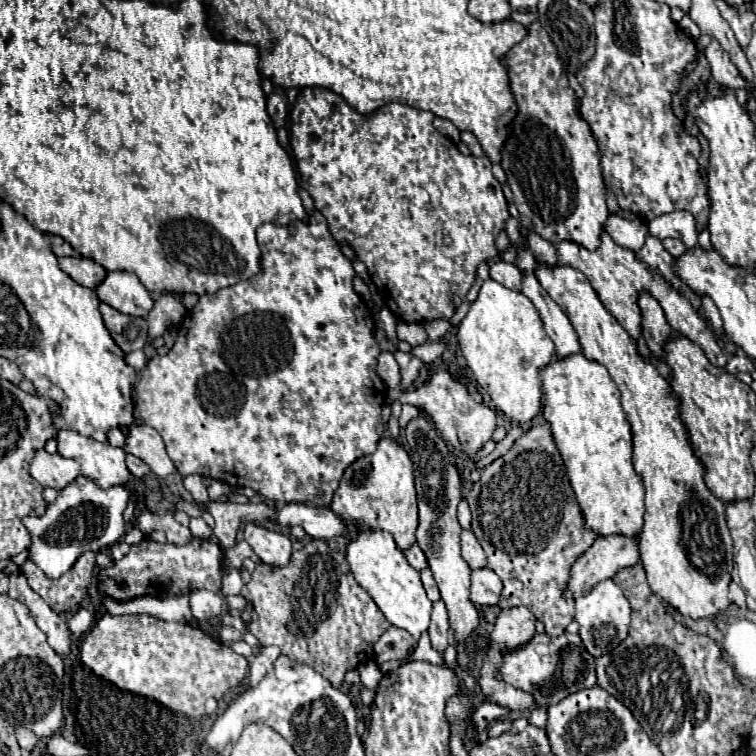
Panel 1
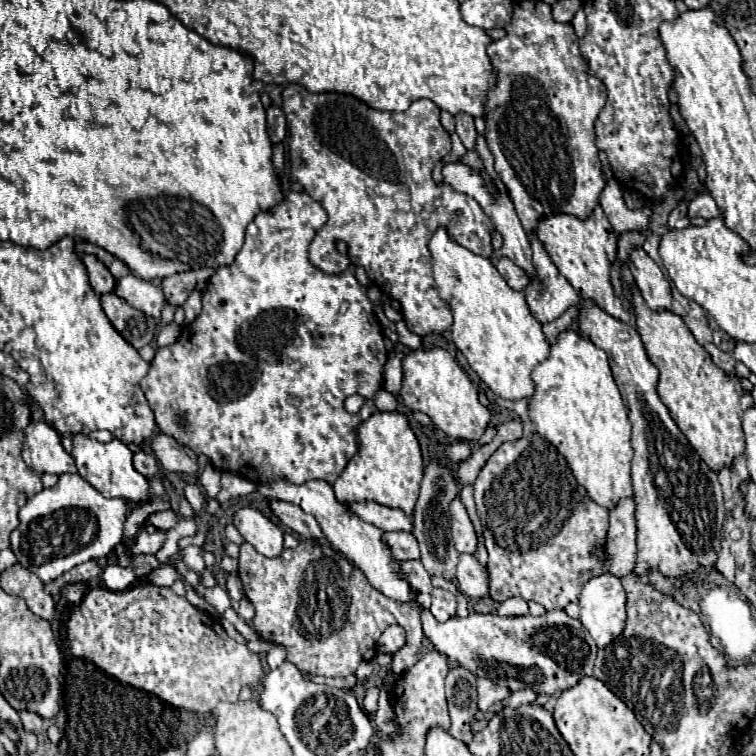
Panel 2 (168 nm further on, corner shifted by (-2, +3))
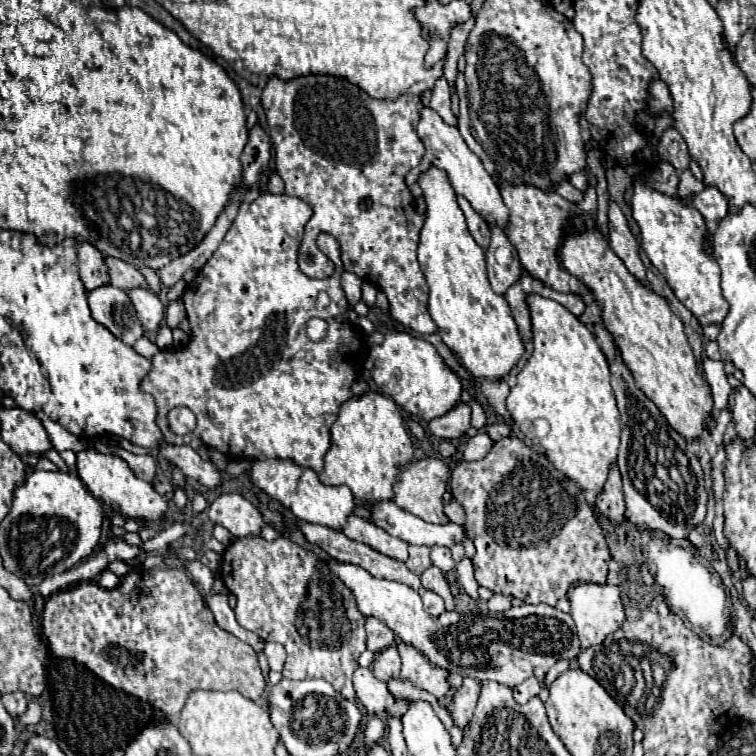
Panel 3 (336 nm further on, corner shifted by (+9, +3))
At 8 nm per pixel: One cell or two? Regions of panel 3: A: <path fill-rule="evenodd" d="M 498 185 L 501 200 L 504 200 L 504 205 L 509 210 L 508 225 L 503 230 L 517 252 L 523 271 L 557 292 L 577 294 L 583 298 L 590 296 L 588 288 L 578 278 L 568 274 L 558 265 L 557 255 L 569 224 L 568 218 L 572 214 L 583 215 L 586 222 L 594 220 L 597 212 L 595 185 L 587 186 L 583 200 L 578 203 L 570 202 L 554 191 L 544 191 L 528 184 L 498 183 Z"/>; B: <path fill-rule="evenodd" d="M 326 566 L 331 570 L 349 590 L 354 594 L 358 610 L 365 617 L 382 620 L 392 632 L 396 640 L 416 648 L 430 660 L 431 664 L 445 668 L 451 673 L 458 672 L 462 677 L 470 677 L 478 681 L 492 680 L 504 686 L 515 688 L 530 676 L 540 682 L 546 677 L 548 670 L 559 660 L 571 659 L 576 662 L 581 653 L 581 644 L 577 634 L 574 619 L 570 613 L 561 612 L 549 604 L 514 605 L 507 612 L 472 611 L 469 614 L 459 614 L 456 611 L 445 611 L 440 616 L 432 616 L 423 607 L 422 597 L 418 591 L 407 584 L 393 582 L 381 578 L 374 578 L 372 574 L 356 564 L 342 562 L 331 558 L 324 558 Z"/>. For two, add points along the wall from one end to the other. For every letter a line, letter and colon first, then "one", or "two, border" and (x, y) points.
A: one
B: one

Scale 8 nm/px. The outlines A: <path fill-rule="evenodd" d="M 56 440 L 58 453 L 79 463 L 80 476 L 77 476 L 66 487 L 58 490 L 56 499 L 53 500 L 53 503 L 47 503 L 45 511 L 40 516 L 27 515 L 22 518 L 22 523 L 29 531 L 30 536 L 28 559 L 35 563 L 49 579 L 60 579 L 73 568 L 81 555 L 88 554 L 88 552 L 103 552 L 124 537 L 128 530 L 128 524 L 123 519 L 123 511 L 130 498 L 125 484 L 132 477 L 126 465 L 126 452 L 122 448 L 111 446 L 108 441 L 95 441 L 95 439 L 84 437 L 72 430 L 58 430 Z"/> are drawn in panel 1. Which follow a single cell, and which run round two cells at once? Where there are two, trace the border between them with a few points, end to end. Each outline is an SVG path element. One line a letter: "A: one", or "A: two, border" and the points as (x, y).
A: two, border (80, 476), (90, 478), (102, 488), (108, 488), (116, 484), (124, 486)

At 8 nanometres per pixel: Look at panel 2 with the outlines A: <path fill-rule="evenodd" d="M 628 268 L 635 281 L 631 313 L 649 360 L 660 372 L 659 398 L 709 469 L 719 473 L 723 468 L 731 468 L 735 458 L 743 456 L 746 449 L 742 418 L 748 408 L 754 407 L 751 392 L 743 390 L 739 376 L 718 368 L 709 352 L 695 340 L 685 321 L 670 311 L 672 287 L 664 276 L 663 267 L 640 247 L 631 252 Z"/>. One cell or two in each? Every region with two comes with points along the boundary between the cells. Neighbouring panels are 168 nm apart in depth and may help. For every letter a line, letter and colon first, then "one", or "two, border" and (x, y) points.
A: two, border (635, 285), (642, 300), (649, 308), (653, 311), (669, 311)

